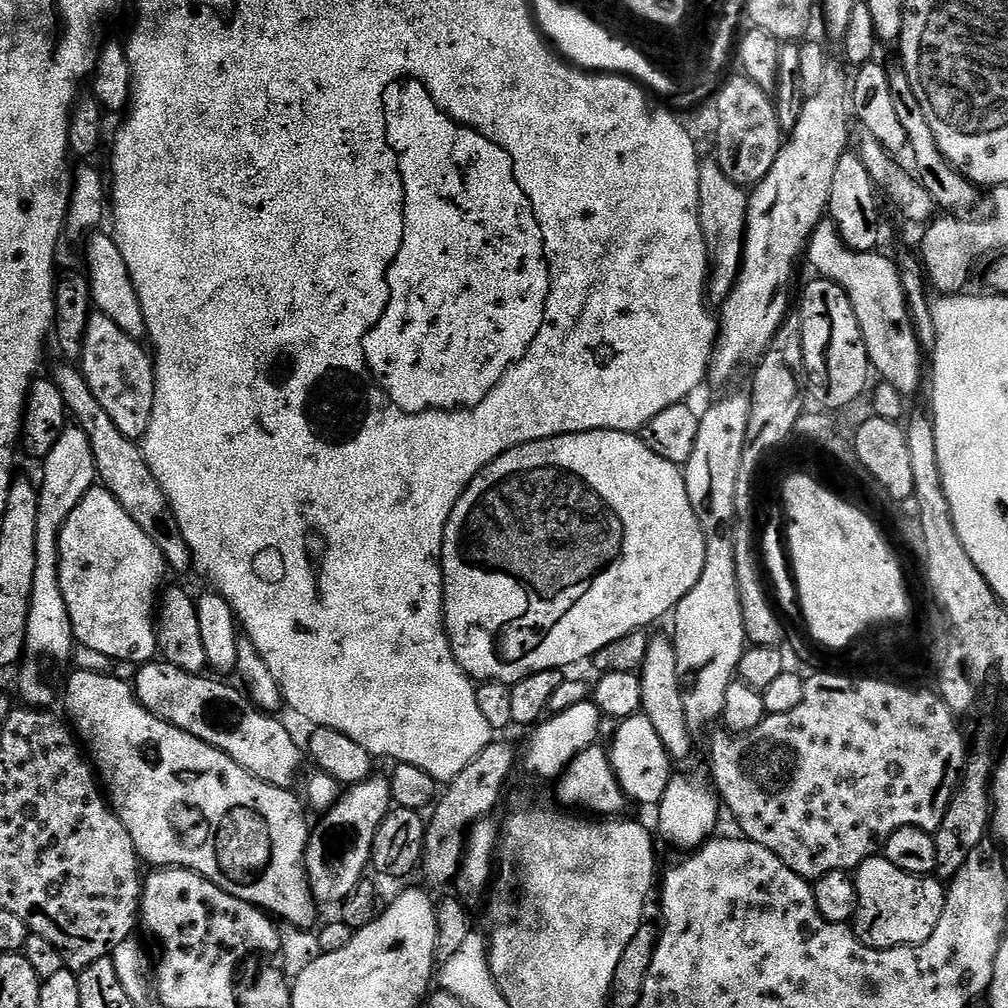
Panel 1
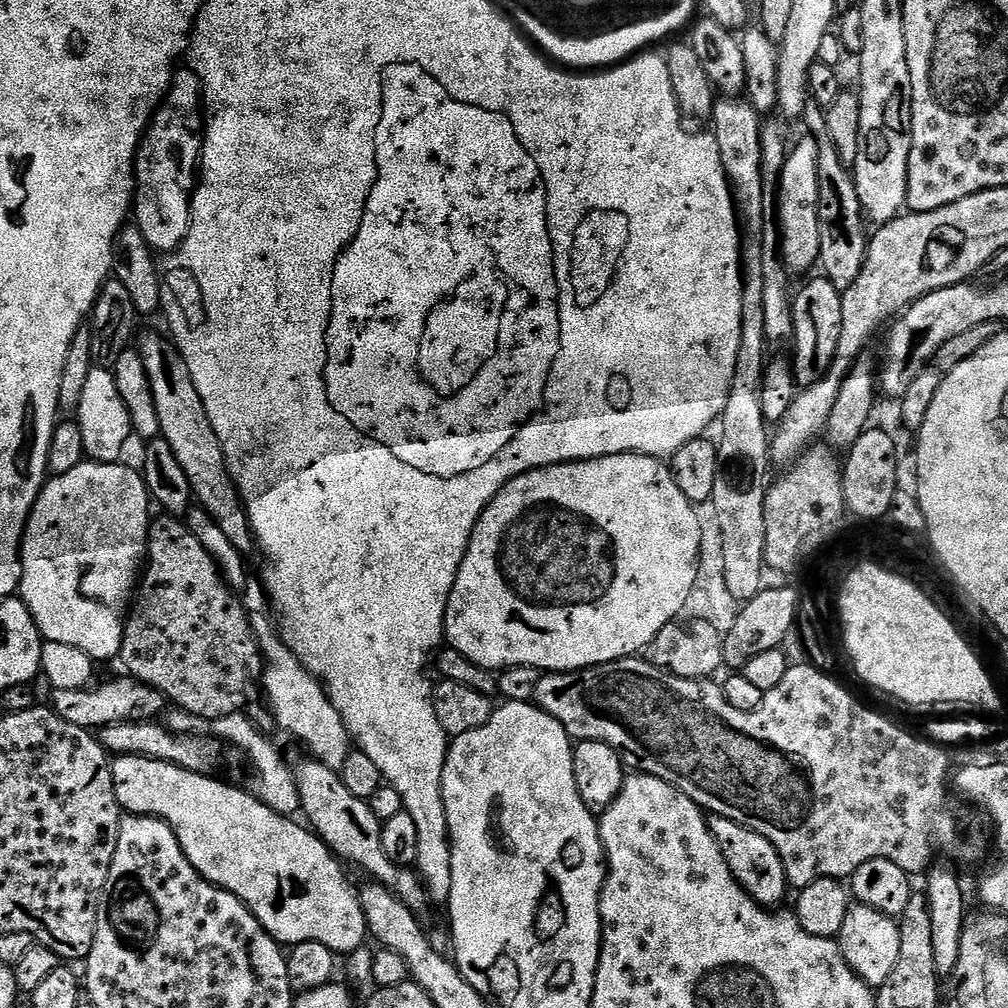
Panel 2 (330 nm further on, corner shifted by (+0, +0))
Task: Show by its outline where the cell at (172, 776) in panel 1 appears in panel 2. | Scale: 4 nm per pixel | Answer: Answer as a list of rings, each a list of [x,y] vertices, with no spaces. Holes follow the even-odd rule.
[[[118,756],[112,760],[112,777],[114,778],[114,794],[118,798],[121,809],[125,813],[134,816],[157,816],[159,820],[164,820],[174,830],[174,834],[180,839],[180,849],[186,854],[186,858],[198,870],[198,874],[211,884],[218,888],[225,888],[230,894],[234,894],[248,905],[248,909],[256,915],[258,922],[263,928],[275,938],[276,943],[281,946],[295,946],[302,942],[322,942],[322,946],[326,946],[337,954],[349,954],[356,948],[362,947],[369,939],[368,923],[364,917],[364,911],[360,905],[360,898],[357,889],[352,889],[352,884],[348,881],[345,865],[341,863],[337,857],[333,856],[332,851],[325,846],[323,840],[316,835],[315,832],[309,830],[303,823],[295,824],[295,819],[281,816],[279,812],[275,812],[270,806],[266,806],[260,801],[259,796],[251,791],[243,792],[240,788],[235,788],[232,784],[223,784],[220,780],[215,780],[215,775],[209,774],[203,776],[197,772],[186,770],[177,764],[170,762],[162,762],[154,758],[146,758],[145,756]]]

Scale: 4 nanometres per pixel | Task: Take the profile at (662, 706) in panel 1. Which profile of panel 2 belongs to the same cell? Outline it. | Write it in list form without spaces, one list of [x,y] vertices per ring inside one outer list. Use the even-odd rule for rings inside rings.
[[[715,814],[708,816],[708,829],[714,834],[714,842],[718,842],[718,850],[722,850],[722,858],[730,866],[734,878],[743,888],[757,900],[763,908],[775,909],[790,892],[788,875],[784,872],[784,863],[778,850],[764,837],[745,824],[734,822],[725,816]]]

